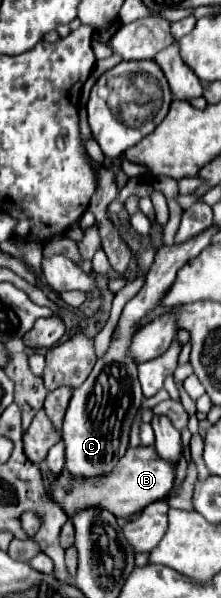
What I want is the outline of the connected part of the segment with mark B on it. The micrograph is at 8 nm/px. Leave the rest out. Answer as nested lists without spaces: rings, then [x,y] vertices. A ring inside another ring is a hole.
[[[138,446],[138,448],[128,448],[116,472],[104,476],[104,480],[84,480],[84,484],[76,484],[76,488],[72,488],[72,480],[68,480],[68,472],[62,472],[50,484],[50,488],[52,488],[52,500],[56,500],[68,512],[68,516],[72,514],[72,508],[76,508],[76,504],[104,504],[104,508],[108,508],[114,516],[128,518],[140,512],[144,506],[166,498],[174,488],[174,478],[176,478],[174,462],[160,458],[154,446]]]

